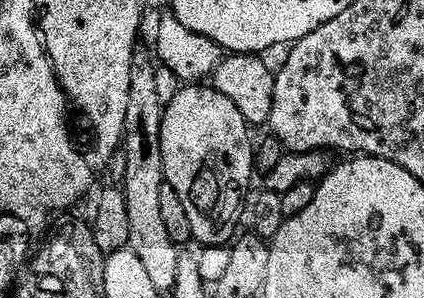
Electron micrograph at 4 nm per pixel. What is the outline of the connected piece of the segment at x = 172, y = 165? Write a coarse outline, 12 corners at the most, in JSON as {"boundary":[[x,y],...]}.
{"boundary":[[189,84],[163,116],[165,181],[202,247],[232,243],[255,175],[243,112]]}

